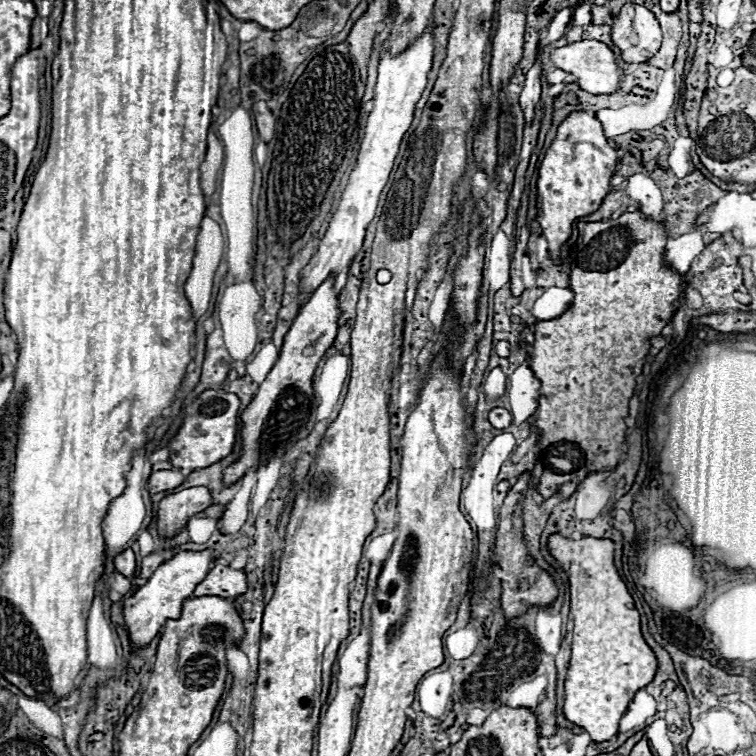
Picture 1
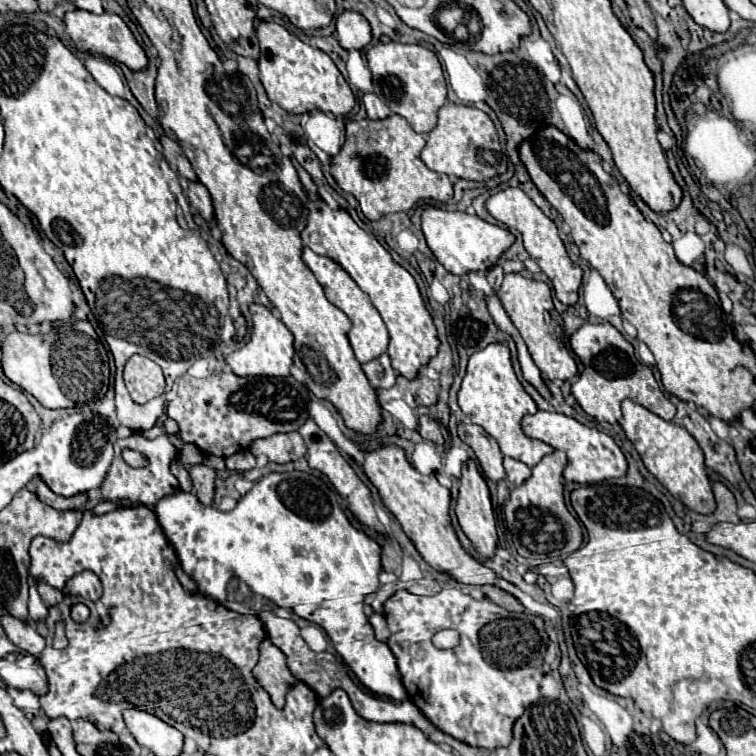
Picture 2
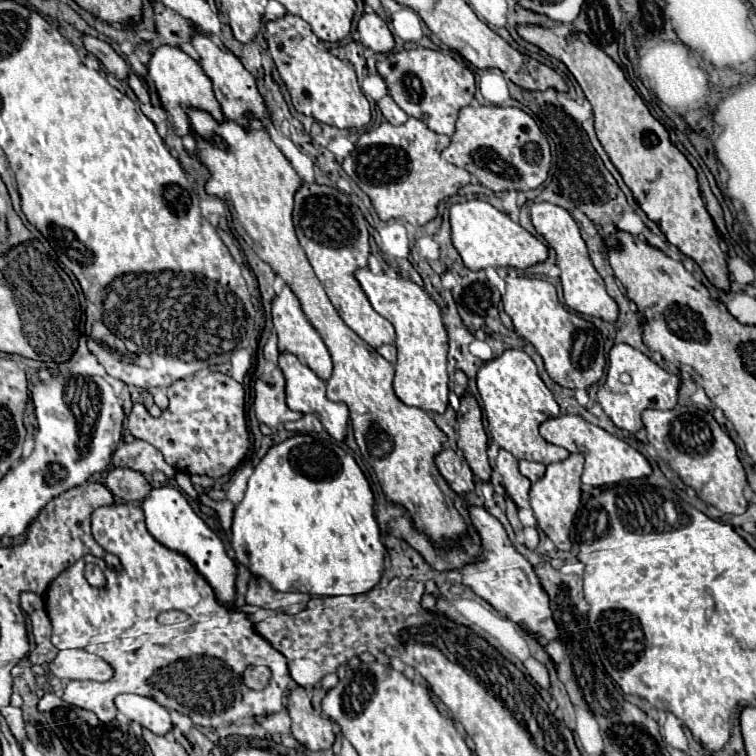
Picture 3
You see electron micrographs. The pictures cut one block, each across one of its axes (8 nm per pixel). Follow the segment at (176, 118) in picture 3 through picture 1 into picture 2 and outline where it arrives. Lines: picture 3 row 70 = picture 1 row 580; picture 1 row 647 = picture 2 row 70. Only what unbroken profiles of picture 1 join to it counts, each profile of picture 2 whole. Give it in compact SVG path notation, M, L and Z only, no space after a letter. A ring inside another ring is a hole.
M74 10L74 12L66 12L64 24L66 24L66 30L68 30L70 38L74 40L74 44L80 50L90 52L90 54L100 54L100 56L106 56L114 62L126 64L134 72L148 68L148 58L146 58L142 46L136 42L134 34L130 32L126 22L118 14L104 12L102 16L96 16L96 14L90 14L86 10Z

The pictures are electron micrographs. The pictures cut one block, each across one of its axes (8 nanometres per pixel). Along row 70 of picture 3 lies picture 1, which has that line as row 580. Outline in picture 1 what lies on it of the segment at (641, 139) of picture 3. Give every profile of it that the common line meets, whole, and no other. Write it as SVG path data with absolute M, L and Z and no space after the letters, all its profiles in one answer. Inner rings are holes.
M562 534L548 538L550 554L570 578L570 618L574 620L564 716L582 726L594 742L618 734L618 722L634 694L654 680L658 668L658 660L640 632L640 612L616 570L614 548L610 538L584 536L572 540Z

